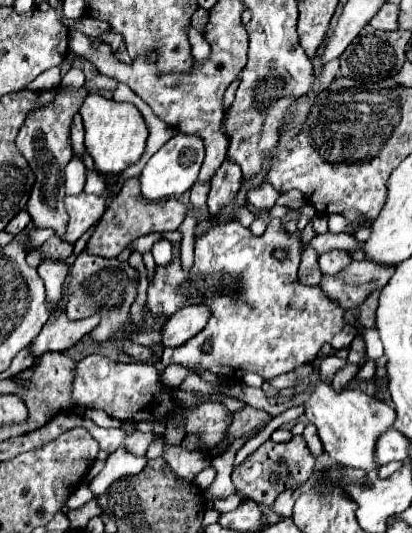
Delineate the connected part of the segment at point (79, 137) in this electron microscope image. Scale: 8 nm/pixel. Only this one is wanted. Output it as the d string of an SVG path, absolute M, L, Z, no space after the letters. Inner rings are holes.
M76 113L74 115L70 129L70 141L72 144L73 152L75 155L82 158L86 168L92 168L92 170L96 170L96 166L94 166L94 160L92 160L91 156L85 151L84 133L82 117L79 113Z

